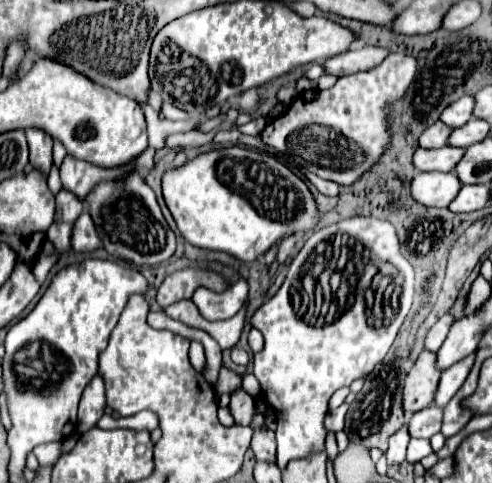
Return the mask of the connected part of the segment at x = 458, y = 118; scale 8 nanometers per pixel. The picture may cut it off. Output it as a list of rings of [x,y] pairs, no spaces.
[[[462,96],[460,100],[452,102],[440,116],[440,120],[450,126],[450,128],[458,128],[464,126],[470,118],[472,118],[472,108],[474,108],[474,98],[472,96]]]

